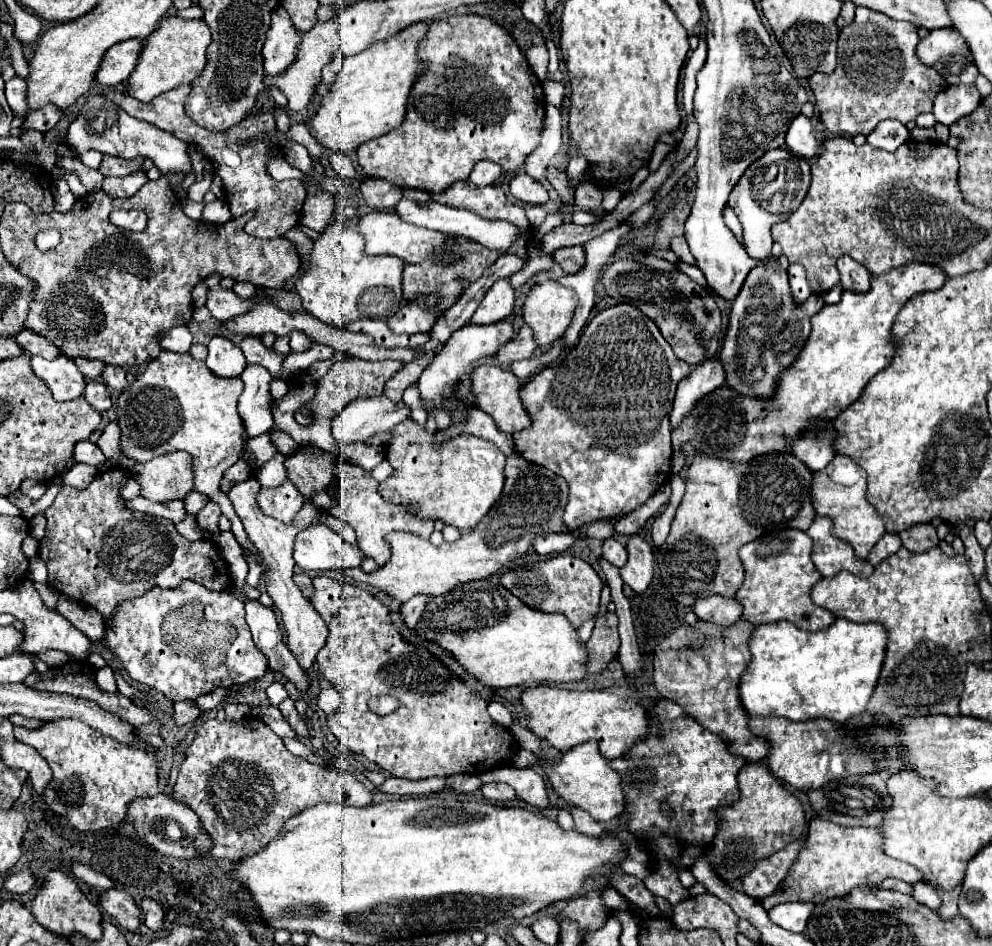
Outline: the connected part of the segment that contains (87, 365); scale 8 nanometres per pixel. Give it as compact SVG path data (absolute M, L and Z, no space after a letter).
M75 358L75 364L81 370L81 374L85 378L89 378L89 380L97 380L101 376L101 372L103 372L103 366L105 366L103 362L91 360L91 358Z

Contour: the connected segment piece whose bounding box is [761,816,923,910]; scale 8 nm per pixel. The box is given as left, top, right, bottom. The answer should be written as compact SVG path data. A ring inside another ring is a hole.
M813 816L809 822L807 838L803 848L799 850L797 860L793 862L787 878L779 884L779 888L763 898L763 908L771 910L781 902L823 902L827 898L845 896L851 888L863 884L879 884L885 878L899 878L905 882L921 882L923 874L905 862L895 858L887 858L883 854L883 838L877 828L845 828L835 826L819 816Z

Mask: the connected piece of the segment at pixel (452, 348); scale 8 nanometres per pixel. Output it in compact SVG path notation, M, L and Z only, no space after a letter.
M509 320L495 322L489 326L467 324L467 326L463 326L463 330L455 330L455 334L451 336L451 342L445 342L445 346L441 346L439 354L433 358L433 362L423 370L423 374L419 378L421 402L433 402L439 430L445 430L451 424L451 414L443 410L443 400L453 398L453 392L455 392L453 382L459 382L461 376L467 374L475 362L495 354L499 350L499 346L503 346L511 338L513 338L513 324Z

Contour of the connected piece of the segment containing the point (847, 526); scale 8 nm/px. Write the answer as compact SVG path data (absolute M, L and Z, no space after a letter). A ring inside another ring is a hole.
M835 456L827 468L813 472L811 482L811 500L817 516L827 516L833 520L833 536L851 544L857 558L865 560L877 540L885 534L883 520L879 512L865 500L867 492L867 474L847 456Z

